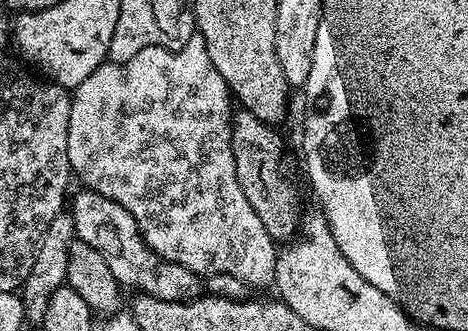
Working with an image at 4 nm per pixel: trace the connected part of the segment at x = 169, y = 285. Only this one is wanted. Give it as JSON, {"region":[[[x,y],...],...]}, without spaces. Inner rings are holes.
{"region":[[[82,188],[79,191],[75,198],[73,195],[68,206],[77,241],[88,244],[88,248],[95,252],[100,252],[104,264],[112,268],[112,276],[116,276],[119,286],[131,286],[138,290],[134,292],[169,302],[185,302],[203,293],[204,282],[199,275],[186,266],[159,258],[158,253],[150,249],[150,245],[139,234],[136,220],[130,215],[128,208],[108,200],[108,196],[100,196],[94,190]]]}

